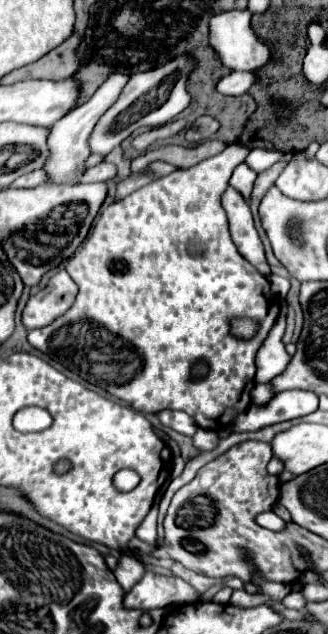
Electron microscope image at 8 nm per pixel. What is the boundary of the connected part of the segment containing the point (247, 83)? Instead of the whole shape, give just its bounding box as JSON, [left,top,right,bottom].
[216,72,253,96]

